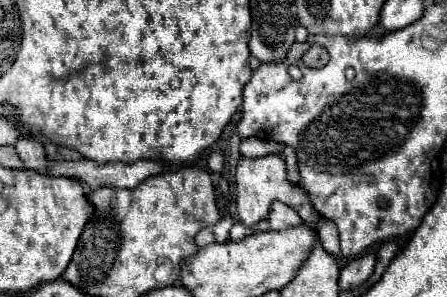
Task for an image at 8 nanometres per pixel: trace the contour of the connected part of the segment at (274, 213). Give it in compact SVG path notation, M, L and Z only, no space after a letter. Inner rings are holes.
M273 202L269 210L269 224L271 224L271 230L283 230L289 226L299 226L303 224L303 220L291 206L283 202Z

